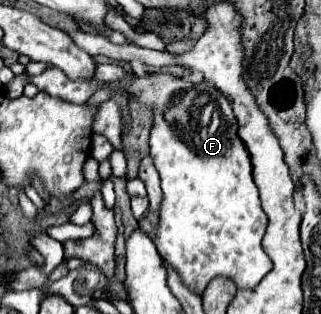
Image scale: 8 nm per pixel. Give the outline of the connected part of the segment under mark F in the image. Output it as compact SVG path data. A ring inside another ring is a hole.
M99 64L99 80L125 80L129 96L137 96L153 112L153 128L149 136L151 158L161 176L163 198L157 208L153 224L155 246L159 256L181 276L181 282L195 294L201 294L207 284L217 278L229 278L239 290L255 290L265 274L271 272L271 258L261 248L261 240L267 228L267 214L261 208L259 188L249 168L251 154L239 138L237 118L231 108L231 100L219 90L199 90L189 80L171 74L131 74L121 64ZM225 176L231 180L225 186Z

